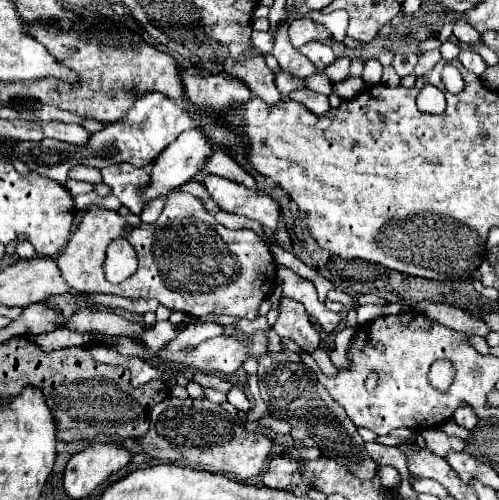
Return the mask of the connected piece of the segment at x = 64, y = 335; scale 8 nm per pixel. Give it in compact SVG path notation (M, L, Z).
M59 328L59 330L47 332L47 334L27 334L27 338L31 342L39 344L43 352L69 348L69 346L83 346L83 344L87 346L87 344L91 344L91 340L95 340L91 334L79 334L69 328Z

